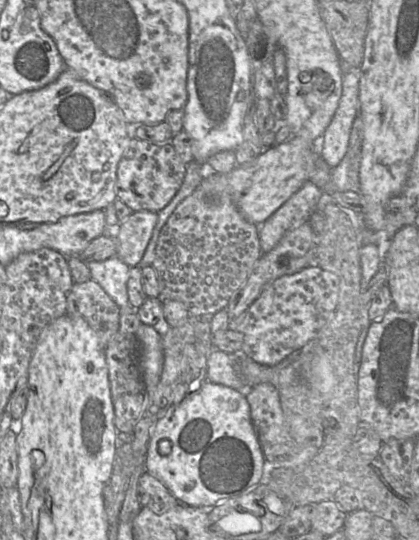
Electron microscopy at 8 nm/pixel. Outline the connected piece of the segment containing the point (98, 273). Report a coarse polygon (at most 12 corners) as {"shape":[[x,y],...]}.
{"shape":[[117,255],[89,261],[95,280],[125,313],[130,266]]}

